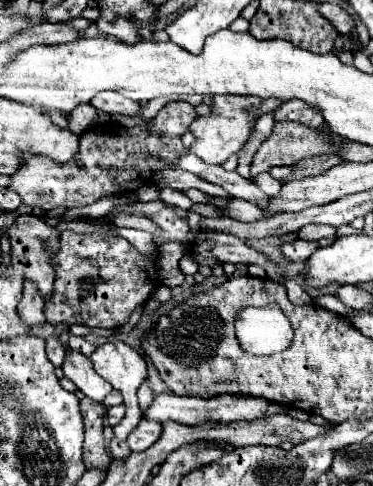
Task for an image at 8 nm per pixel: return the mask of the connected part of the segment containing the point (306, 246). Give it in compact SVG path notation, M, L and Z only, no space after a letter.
M296 240L296 242L294 242L294 252L284 252L284 246L282 246L282 254L284 254L288 260L306 260L306 256L310 256L316 248L318 248L316 242Z

